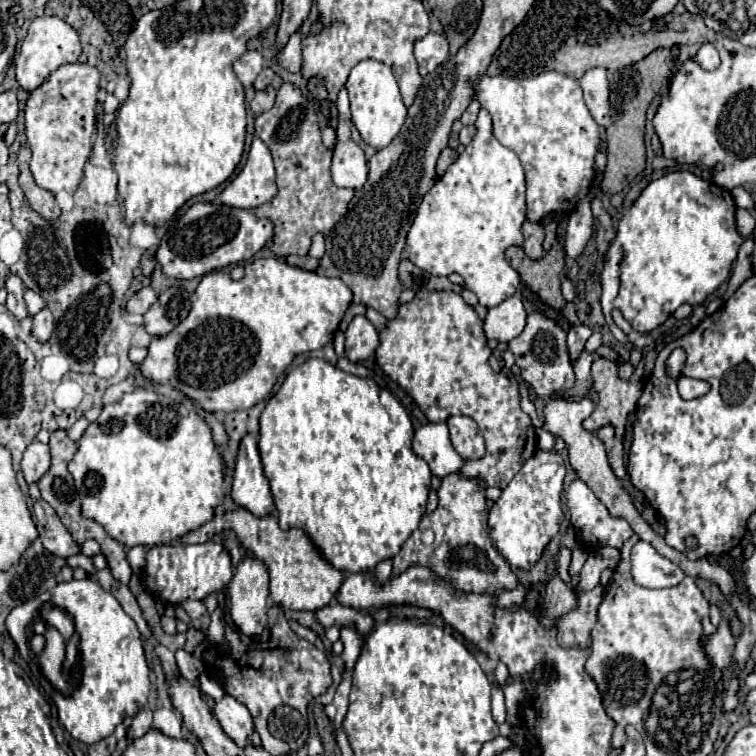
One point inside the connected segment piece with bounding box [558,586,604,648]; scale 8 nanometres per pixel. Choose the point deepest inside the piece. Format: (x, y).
(574, 629)

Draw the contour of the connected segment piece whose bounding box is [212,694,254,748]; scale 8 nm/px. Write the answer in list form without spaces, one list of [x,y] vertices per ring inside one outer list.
[[[224,696],[220,702],[214,704],[212,714],[220,722],[222,730],[240,746],[244,748],[250,742],[250,732],[254,730],[252,716],[244,704],[240,704],[232,696]]]

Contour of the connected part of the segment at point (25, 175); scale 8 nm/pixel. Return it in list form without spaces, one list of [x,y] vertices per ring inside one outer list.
[[[26,144],[20,146],[20,152],[18,152],[18,164],[20,164],[20,186],[30,202],[30,206],[46,220],[56,220],[60,216],[60,206],[56,204],[54,200],[54,194],[48,192],[46,188],[40,188],[36,182],[34,182],[34,176],[28,168],[28,162],[30,162],[30,148]]]

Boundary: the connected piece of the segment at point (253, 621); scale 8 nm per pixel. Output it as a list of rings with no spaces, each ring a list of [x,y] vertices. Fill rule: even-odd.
[[[246,558],[234,572],[228,586],[230,616],[244,636],[260,636],[268,612],[268,570],[256,558]]]

